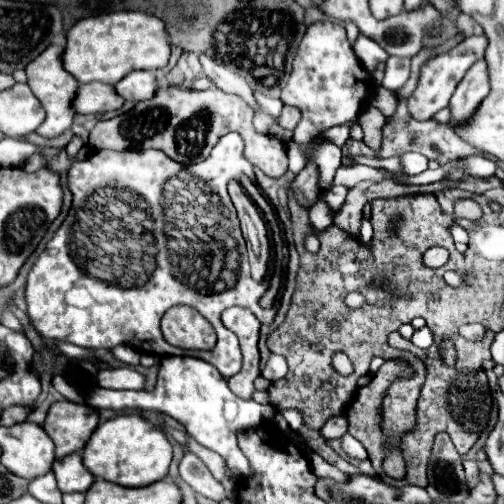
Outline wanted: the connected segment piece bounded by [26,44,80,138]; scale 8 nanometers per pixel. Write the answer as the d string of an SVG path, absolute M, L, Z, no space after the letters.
M52 44L52 48L46 48L26 68L28 86L34 92L34 96L44 104L44 110L46 110L46 120L36 130L36 134L40 134L42 138L56 138L56 136L60 136L64 130L68 130L72 126L74 114L76 114L72 110L72 100L76 98L76 90L78 90L80 82L76 82L76 78L64 70L64 66L62 66L62 52L64 52L64 46L54 46Z

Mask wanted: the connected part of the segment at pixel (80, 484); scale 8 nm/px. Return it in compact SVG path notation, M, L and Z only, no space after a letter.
M78 452L56 460L52 472L62 492L86 492L94 482L94 476L84 468L82 454Z

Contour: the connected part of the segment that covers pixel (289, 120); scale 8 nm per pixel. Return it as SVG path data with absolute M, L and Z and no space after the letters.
M284 106L282 108L282 114L278 116L278 124L286 130L294 130L296 124L300 120L300 110L298 108L292 108L292 106Z

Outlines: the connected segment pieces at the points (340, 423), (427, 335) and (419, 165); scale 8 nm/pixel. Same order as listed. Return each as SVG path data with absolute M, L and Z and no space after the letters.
M340 414L340 416L330 418L330 420L322 426L322 430L320 430L320 432L322 432L324 440L326 440L326 442L330 442L330 440L340 438L346 430L348 430L348 420L346 420L346 414Z
M424 326L414 332L411 341L417 347L426 349L433 344L434 338L430 332L430 329L427 326Z
M410 152L410 154L400 156L400 164L402 164L402 172L406 176L416 176L416 174L422 174L428 168L428 158L422 156L422 154Z

